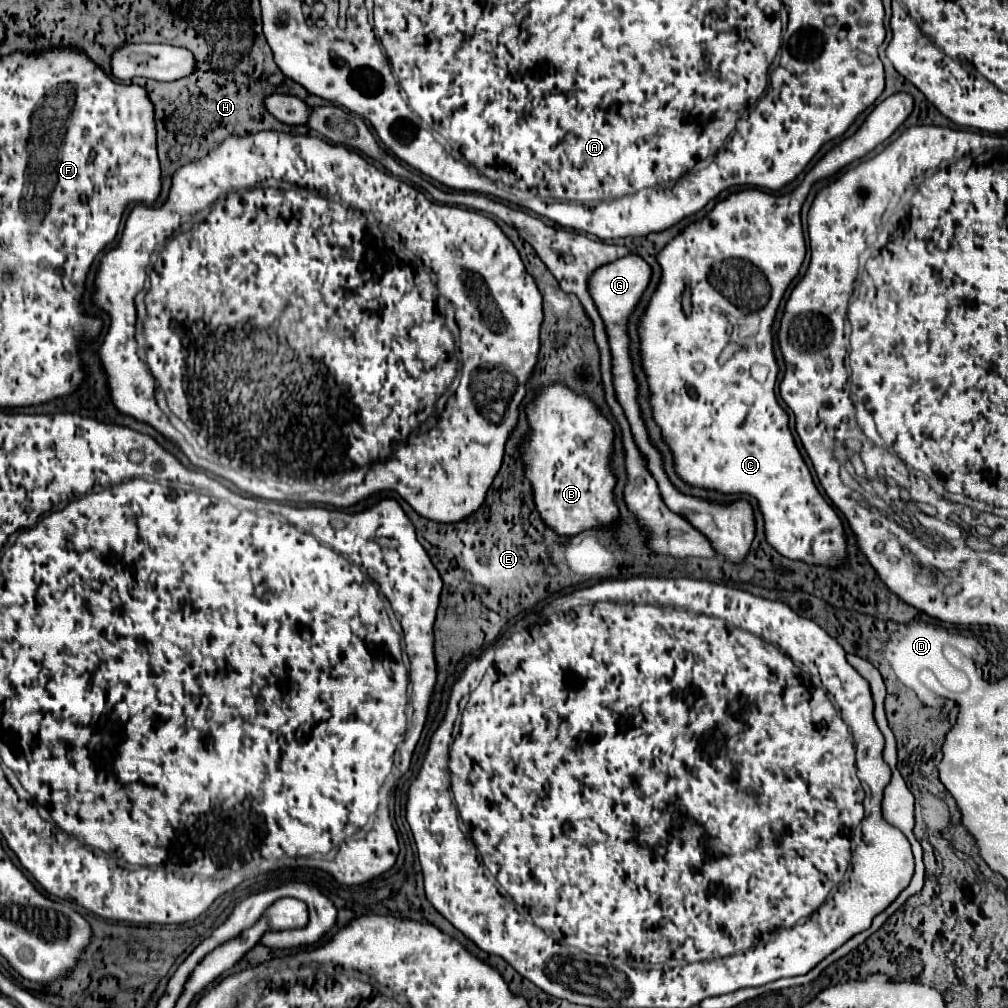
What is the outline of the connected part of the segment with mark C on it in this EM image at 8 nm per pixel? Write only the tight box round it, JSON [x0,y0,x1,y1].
[641,93,913,567]

